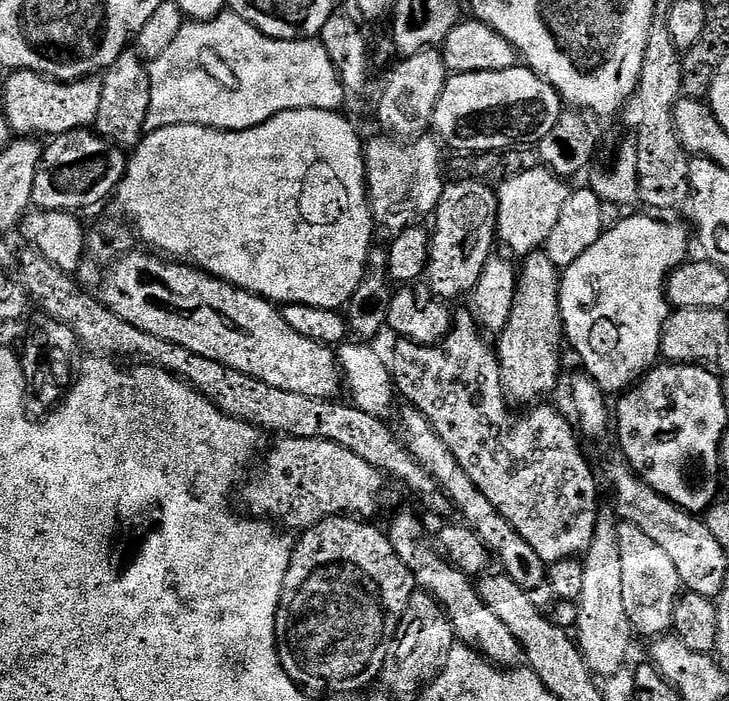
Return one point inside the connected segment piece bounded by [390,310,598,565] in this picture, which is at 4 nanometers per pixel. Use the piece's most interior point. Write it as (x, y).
(529, 468)

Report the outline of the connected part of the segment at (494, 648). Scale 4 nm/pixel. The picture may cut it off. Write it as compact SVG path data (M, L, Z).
M410 512L400 513L386 528L386 535L394 552L412 575L413 583L439 601L451 622L453 637L461 645L475 649L495 667L512 668L521 661L523 652L517 639L481 602L480 593L471 577L458 571L433 545L428 546L423 539L424 528L418 517Z

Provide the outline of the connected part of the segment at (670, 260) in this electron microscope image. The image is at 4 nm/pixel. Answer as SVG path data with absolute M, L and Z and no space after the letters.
M628 216L625 220L618 221L613 228L611 225L605 230L598 238L598 242L594 242L594 246L590 246L590 250L586 250L586 254L582 254L582 258L578 258L578 262L574 262L569 268L563 269L560 277L560 317L564 323L565 341L569 345L572 343L577 358L584 363L583 371L605 394L611 394L611 392L616 392L615 394L623 393L633 387L643 377L644 373L657 363L660 356L662 334L670 315L670 305L666 295L668 276L675 268L680 267L689 259L688 240L690 244L690 232L687 227L685 228L680 224L663 224L662 221L651 220L648 216Z

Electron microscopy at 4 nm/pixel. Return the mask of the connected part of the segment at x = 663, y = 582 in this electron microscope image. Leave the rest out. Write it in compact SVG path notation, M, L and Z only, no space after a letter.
M621 523L617 530L618 549L622 562L622 599L633 629L647 638L659 638L672 628L676 601L682 595L682 585L674 562L666 558L656 543L650 542L642 530L633 524Z

